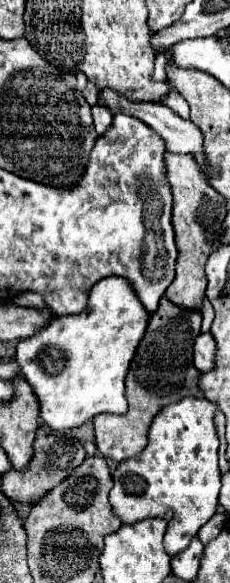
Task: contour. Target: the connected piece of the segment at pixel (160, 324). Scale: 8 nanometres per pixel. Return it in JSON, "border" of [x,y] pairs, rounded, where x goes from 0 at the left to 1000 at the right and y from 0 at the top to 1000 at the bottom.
{"border":[[[722,508],[696,515],[696,525],[670,539],[652,539],[643,563],[591,597],[574,614],[557,645],[548,645],[548,683],[557,707],[548,710],[426,710],[400,717],[417,765],[452,786],[487,786],[530,792],[548,786],[591,782],[643,762],[643,731],[661,717],[730,693],[774,690],[809,679],[870,683],[878,672],[861,666],[870,635],[843,631],[835,597],[852,580],[870,576],[878,539],[870,532],[800,532],[765,525]]]}

